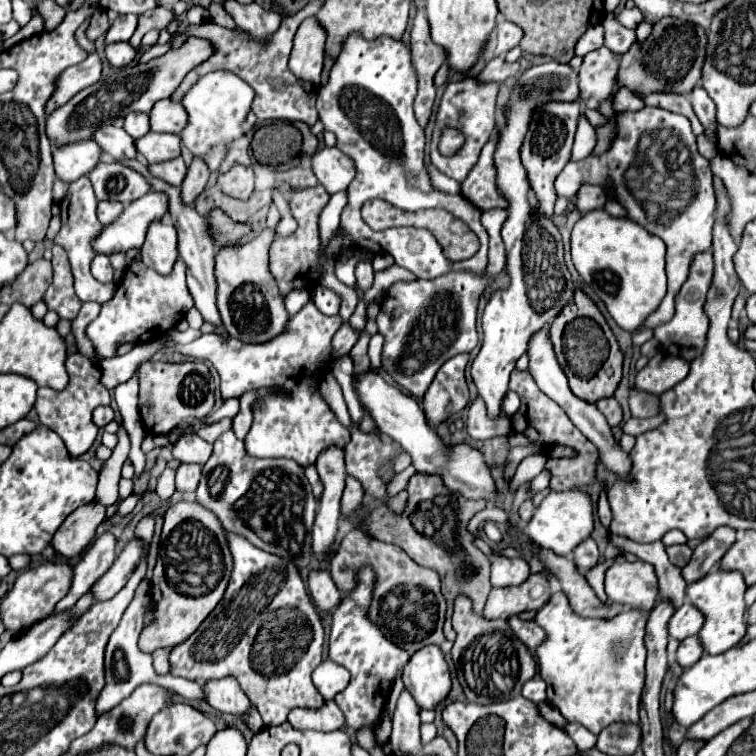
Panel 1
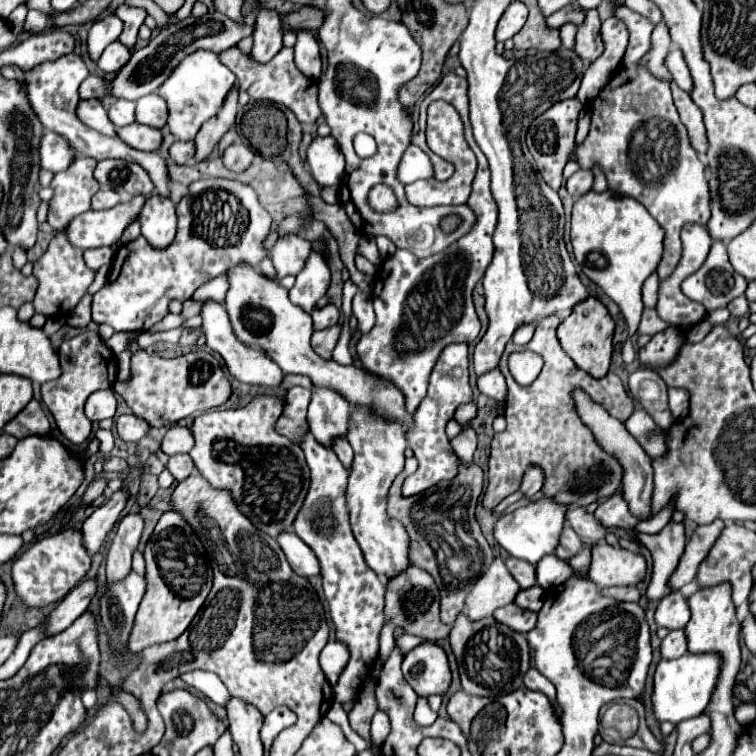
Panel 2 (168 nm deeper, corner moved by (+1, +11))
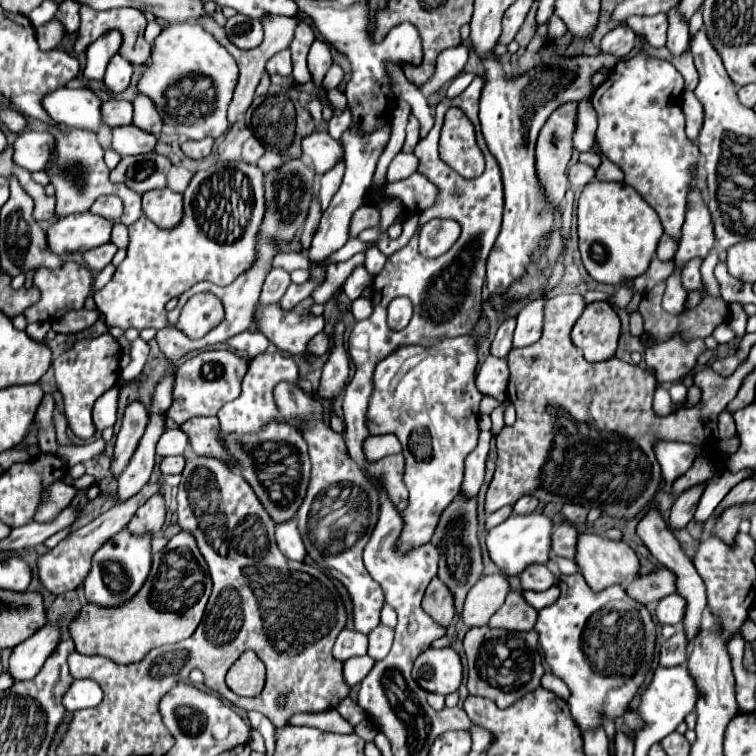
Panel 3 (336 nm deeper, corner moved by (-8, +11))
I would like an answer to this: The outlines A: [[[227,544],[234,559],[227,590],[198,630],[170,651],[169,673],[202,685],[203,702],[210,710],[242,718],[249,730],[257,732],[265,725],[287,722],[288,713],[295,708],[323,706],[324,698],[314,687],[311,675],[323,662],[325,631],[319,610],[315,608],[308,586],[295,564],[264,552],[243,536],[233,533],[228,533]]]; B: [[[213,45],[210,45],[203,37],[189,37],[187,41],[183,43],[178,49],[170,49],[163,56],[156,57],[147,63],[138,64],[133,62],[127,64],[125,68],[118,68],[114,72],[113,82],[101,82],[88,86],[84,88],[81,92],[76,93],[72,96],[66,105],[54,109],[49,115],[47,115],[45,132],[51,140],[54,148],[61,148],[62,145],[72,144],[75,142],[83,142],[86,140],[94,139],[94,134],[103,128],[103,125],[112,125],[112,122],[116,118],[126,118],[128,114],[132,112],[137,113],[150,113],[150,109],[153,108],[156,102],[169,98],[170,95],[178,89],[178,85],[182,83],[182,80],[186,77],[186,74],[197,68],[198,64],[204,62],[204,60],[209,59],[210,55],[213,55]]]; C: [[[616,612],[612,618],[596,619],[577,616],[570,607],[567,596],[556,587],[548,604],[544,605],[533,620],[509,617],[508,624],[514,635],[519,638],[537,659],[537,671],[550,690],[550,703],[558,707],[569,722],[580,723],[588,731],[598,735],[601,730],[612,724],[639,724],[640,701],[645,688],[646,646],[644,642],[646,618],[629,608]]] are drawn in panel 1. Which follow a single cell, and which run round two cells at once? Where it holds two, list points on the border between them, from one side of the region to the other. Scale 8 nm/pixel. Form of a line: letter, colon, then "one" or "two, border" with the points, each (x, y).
A: two, border (203, 685), (208, 679), (220, 678), (229, 674), (236, 678), (241, 690), (265, 724)
B: one
C: two, border (533, 620), (543, 629), (546, 635), (545, 639), (535, 650), (534, 655)

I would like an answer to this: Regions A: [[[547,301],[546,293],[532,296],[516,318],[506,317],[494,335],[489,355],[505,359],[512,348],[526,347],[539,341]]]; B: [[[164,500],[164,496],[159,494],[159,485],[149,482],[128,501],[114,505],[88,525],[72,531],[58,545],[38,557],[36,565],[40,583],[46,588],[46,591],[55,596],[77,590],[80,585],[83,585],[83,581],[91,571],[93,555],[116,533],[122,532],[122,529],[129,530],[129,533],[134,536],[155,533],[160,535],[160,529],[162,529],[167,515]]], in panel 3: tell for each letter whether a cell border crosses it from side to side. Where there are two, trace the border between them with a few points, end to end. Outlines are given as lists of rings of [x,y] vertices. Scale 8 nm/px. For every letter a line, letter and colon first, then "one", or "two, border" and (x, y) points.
A: two, border (516, 318), (512, 334), (513, 347)
B: two, border (158, 494), (150, 496), (135, 511), (125, 528)

